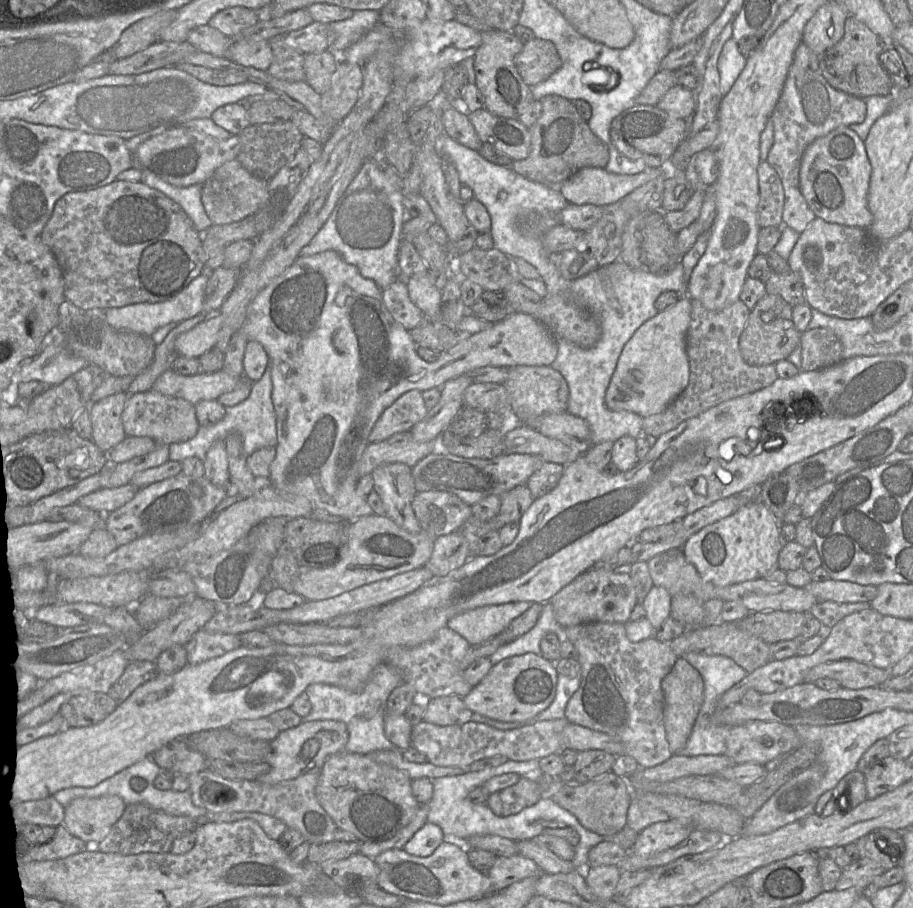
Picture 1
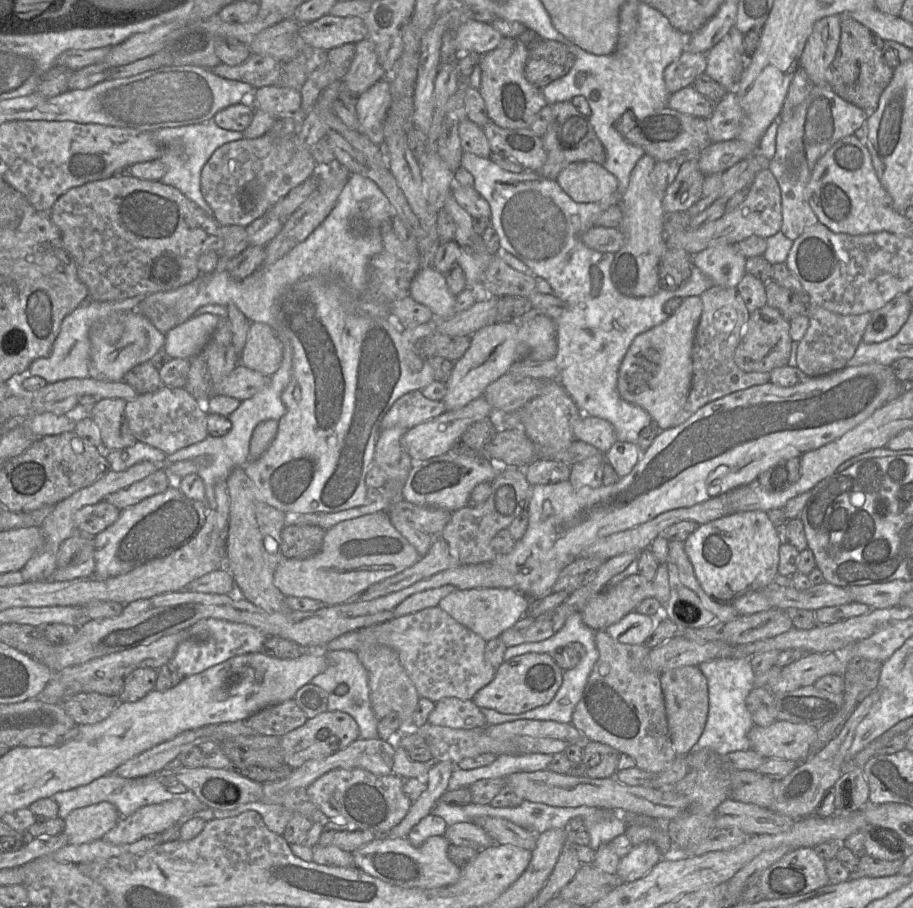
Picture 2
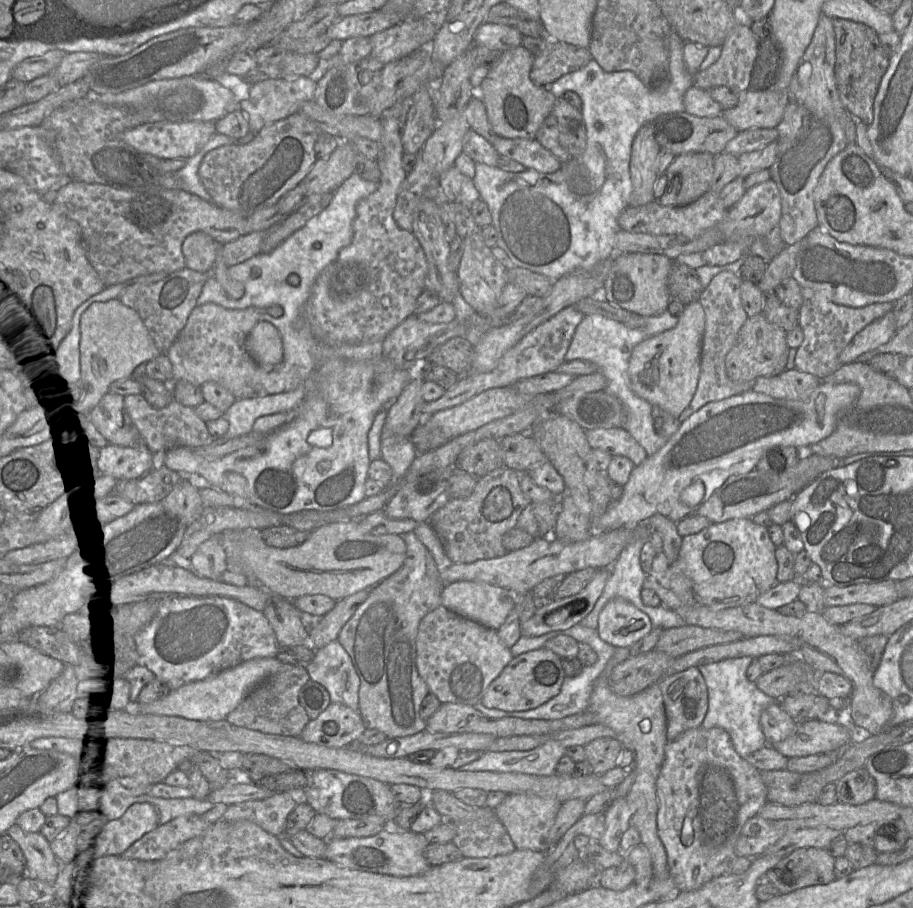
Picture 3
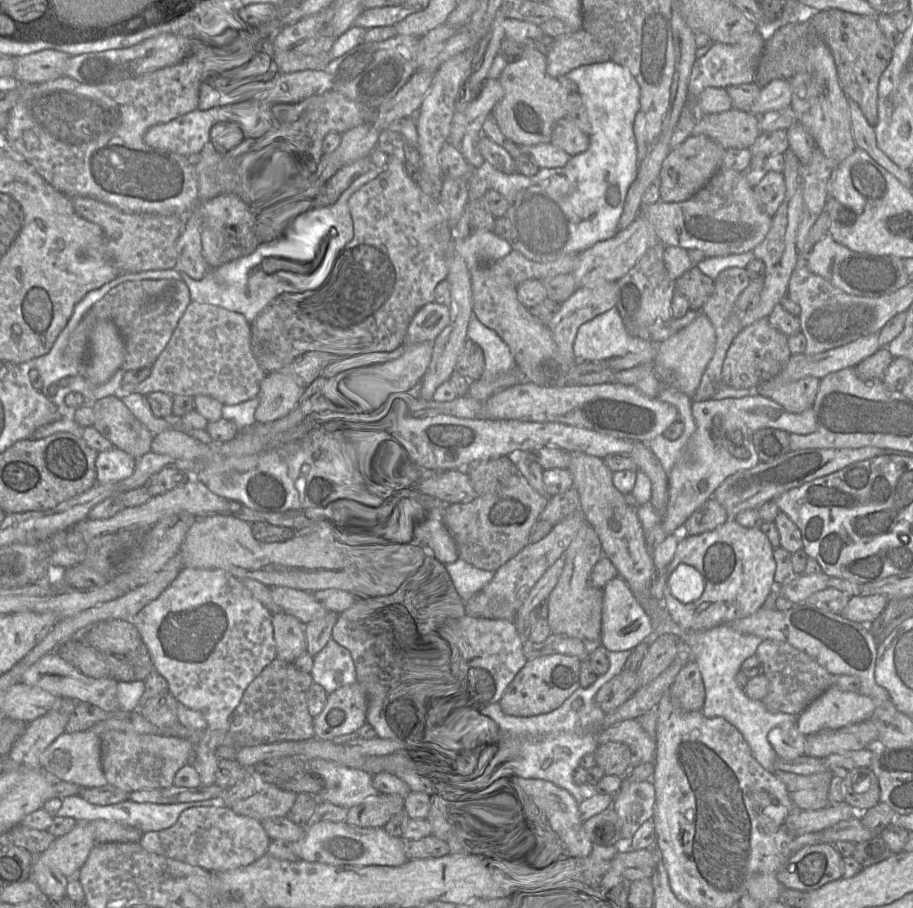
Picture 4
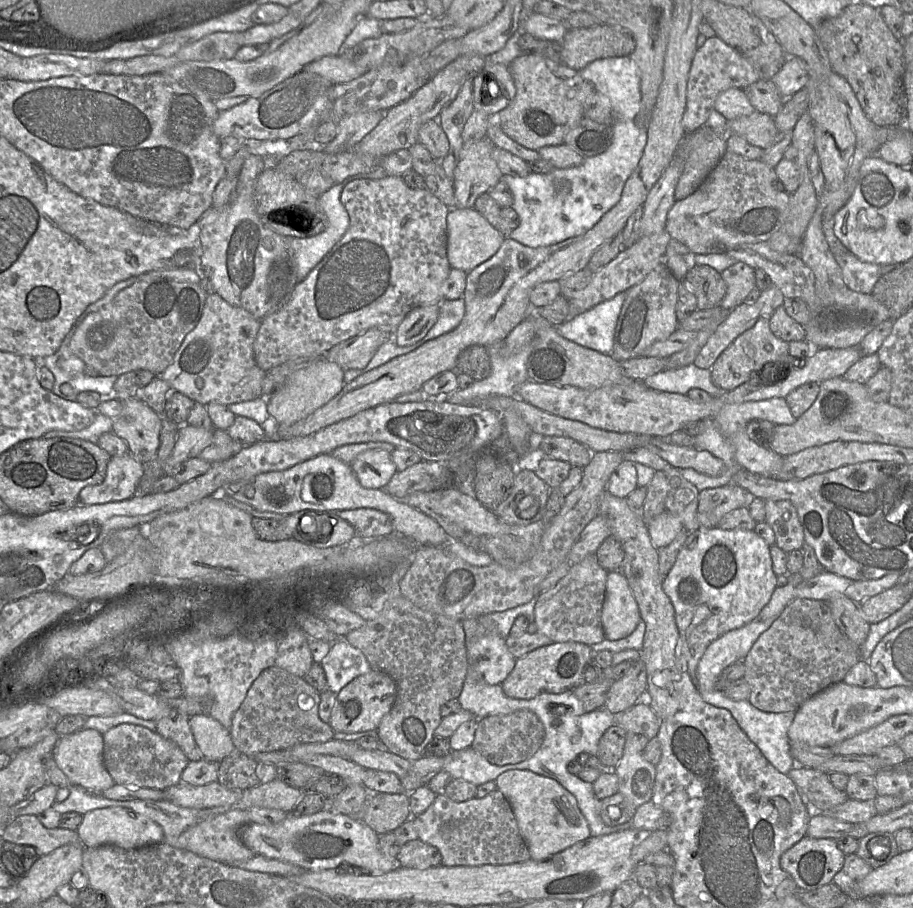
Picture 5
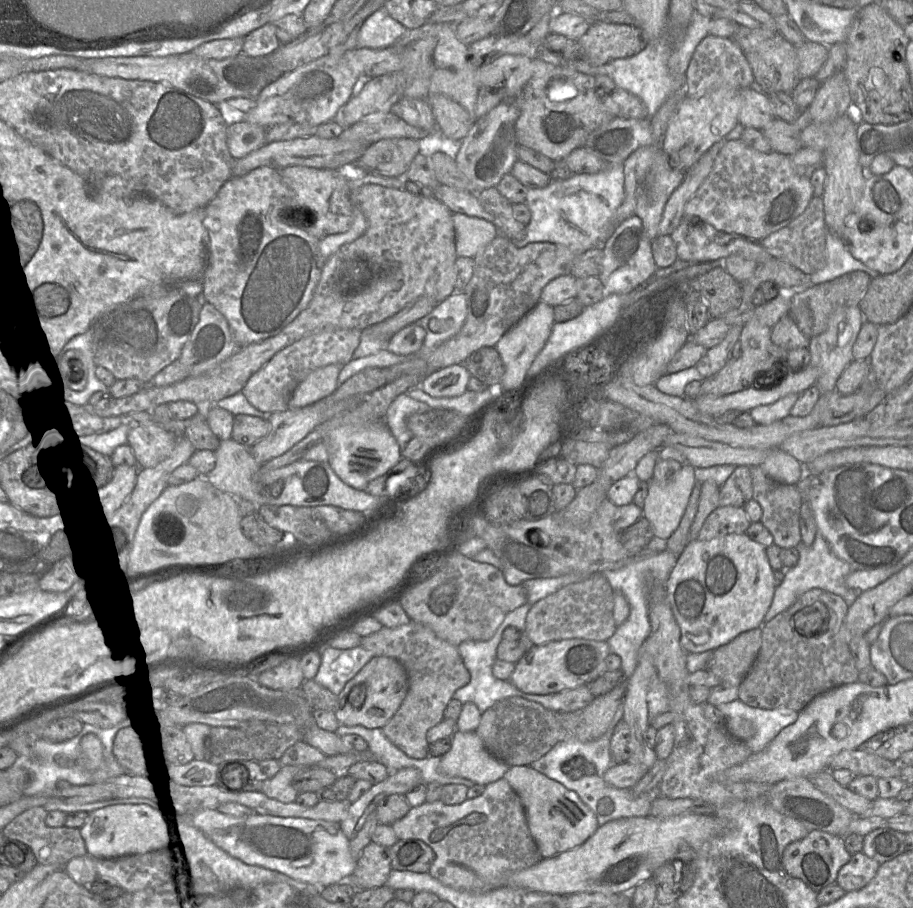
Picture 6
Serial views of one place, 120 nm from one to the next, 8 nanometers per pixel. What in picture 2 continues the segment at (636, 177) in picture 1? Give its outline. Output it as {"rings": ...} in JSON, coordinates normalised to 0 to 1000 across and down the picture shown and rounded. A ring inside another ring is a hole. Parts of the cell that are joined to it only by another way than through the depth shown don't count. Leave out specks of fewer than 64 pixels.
{"rings":[[[647,177],[628,178],[609,196],[612,205],[630,222],[654,222],[676,210],[676,196],[658,181]]]}

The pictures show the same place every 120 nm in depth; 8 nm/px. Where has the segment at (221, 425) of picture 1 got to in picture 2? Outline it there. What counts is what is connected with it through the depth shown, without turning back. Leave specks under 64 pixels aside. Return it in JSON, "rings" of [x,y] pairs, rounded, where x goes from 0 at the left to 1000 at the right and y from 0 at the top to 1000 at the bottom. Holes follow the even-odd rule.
{"rings":[[[312,372],[309,376],[310,395],[304,407],[296,414],[294,423],[278,436],[267,439],[263,446],[249,459],[253,465],[252,474],[242,480],[227,480],[219,487],[196,494],[183,501],[183,509],[189,510],[199,507],[214,507],[214,504],[227,501],[231,504],[228,512],[219,512],[217,523],[221,526],[225,534],[225,546],[228,562],[237,562],[238,555],[234,544],[234,535],[241,529],[250,528],[254,518],[258,514],[267,514],[273,508],[274,483],[278,471],[287,464],[306,464],[312,456],[313,449],[309,442],[309,433],[318,420],[320,412],[320,382]]]}

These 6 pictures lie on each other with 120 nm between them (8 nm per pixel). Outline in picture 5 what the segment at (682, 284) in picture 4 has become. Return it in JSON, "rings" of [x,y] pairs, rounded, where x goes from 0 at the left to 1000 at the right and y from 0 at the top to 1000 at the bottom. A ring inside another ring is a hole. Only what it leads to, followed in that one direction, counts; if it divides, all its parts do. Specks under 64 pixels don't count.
{"rings":[[[774,292],[759,293],[748,308],[762,326],[765,341],[788,337],[795,324],[790,301]]]}

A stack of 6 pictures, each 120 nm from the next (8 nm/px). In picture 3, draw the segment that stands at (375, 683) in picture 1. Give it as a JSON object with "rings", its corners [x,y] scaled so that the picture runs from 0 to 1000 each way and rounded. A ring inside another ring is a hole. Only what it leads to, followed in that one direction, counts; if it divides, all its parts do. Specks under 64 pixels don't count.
{"rings":[[[369,704],[345,716],[342,728],[334,737],[342,750],[352,753],[359,761],[364,774],[375,774],[390,783],[393,781],[394,748],[383,722]]]}

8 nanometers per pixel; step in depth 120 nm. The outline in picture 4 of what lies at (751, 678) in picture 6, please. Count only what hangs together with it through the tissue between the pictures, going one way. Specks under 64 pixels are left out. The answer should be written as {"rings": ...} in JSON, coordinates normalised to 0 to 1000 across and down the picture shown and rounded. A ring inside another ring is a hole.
{"rings":[[[838,704],[831,710],[828,721],[835,731],[835,741],[842,749],[842,760],[835,770],[844,784],[875,789],[911,753],[915,747],[882,718],[862,707]]]}

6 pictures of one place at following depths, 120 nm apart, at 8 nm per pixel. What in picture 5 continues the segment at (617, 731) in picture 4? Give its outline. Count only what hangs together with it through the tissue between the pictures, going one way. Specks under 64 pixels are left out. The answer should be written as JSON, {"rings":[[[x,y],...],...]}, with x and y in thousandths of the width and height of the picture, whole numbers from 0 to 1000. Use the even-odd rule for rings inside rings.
{"rings":[[[706,771],[671,787],[674,787],[674,798],[686,806],[705,809],[711,815],[720,811],[723,802],[722,791]]]}

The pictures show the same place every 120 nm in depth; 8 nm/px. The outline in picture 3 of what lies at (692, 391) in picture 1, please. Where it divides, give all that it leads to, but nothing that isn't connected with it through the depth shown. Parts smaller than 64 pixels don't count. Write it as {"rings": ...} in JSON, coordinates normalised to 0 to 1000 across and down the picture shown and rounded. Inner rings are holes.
{"rings":[[[792,298],[783,303],[767,324],[766,333],[773,348],[772,363],[769,372],[767,414],[763,428],[756,445],[743,459],[745,465],[751,463],[757,456],[777,443],[789,442],[824,430],[827,420],[803,420],[797,415],[794,404],[795,392],[806,378],[809,365],[820,349],[812,329],[813,309],[812,303],[801,298]]]}

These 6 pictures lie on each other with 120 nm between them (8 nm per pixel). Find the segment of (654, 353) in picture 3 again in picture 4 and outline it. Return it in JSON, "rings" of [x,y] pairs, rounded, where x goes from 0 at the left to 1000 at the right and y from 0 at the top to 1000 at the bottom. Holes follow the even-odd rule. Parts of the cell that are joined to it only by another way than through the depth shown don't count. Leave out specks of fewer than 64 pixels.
{"rings":[[[767,344],[756,357],[723,378],[715,398],[723,420],[758,437],[781,391],[783,376],[783,363],[779,354],[773,346]]]}

